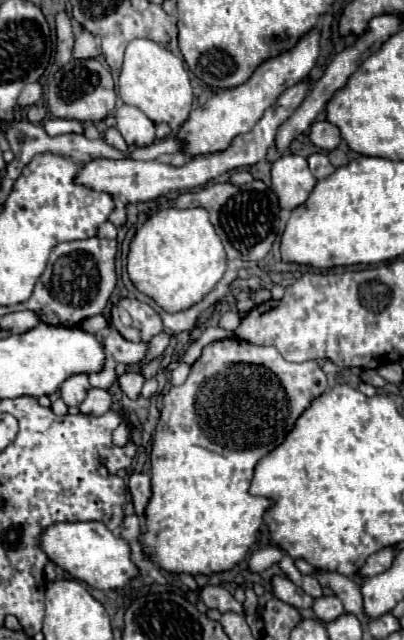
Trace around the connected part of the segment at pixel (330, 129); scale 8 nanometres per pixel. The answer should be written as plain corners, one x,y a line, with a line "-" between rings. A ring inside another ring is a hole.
317,120
317,122
313,122
311,128
309,128
309,140
311,140
317,148
321,148
321,150
325,150
325,152
331,152
331,150
335,150
335,148
339,146
341,134
339,134
339,130
337,130
333,124
329,124
327,120

